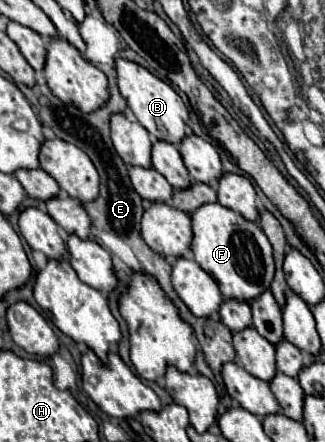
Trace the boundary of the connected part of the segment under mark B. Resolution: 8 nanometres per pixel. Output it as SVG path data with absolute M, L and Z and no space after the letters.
M115 59L115 69L117 69L119 91L125 97L127 105L131 107L135 119L151 133L151 137L167 143L179 143L185 137L185 121L189 111L183 99L177 95L177 91L169 83L157 79L153 73L149 73L145 67L133 61Z

